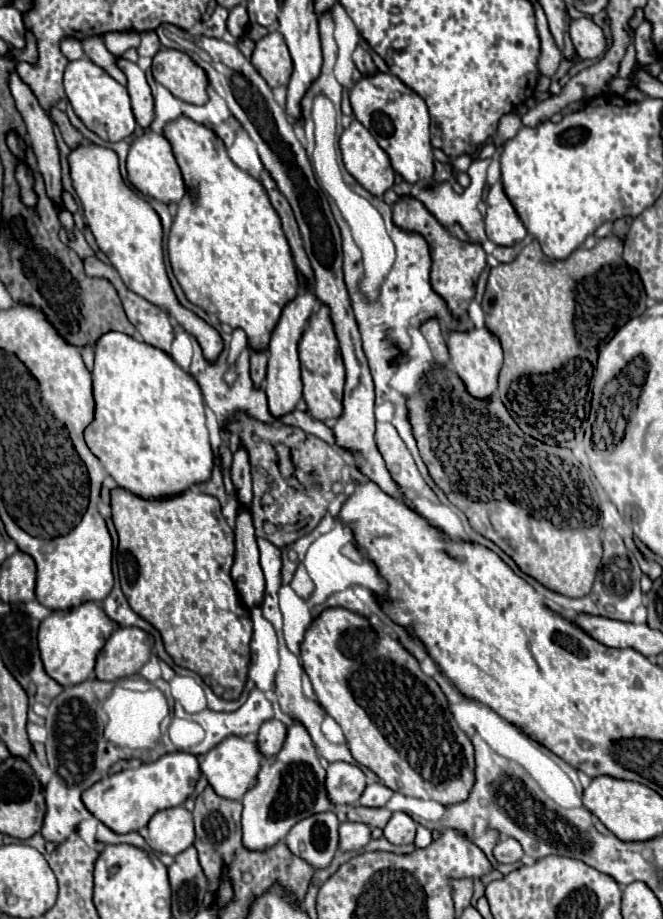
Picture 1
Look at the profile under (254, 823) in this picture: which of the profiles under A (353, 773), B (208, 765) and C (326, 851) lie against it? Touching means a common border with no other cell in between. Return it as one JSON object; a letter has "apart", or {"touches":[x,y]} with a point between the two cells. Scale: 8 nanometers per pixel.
{"A":{"touches":[326,789]},"B":{"touches":[256,779]},"C":{"touches":[305,818]}}

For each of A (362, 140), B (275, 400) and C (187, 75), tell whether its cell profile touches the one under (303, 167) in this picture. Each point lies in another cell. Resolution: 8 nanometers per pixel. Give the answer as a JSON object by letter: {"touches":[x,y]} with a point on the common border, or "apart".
{"A":"apart","B":{"touches":[315,294]},"C":{"touches":[192,59]}}

